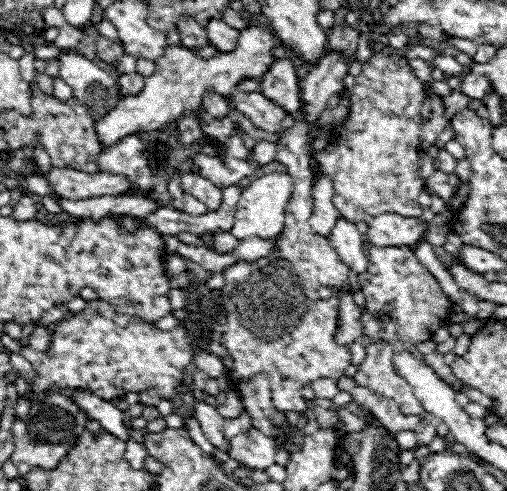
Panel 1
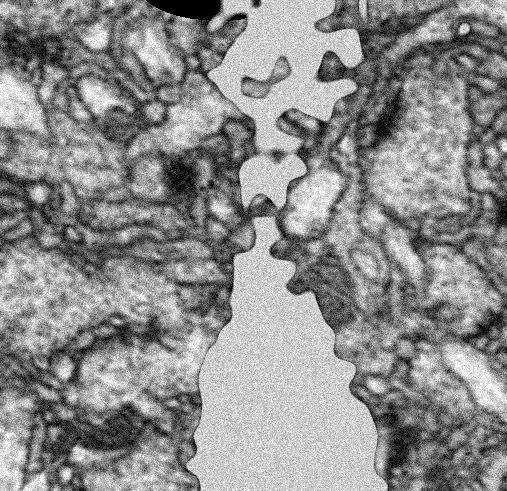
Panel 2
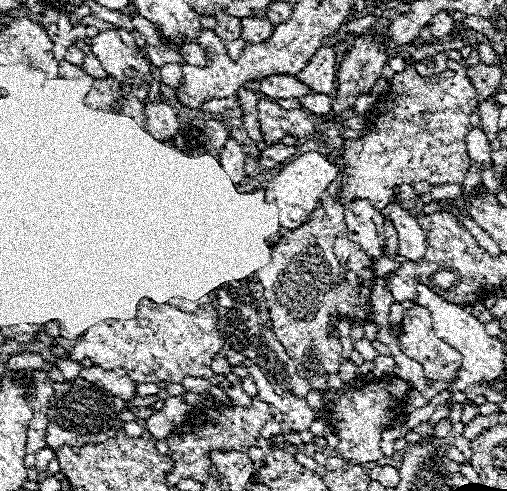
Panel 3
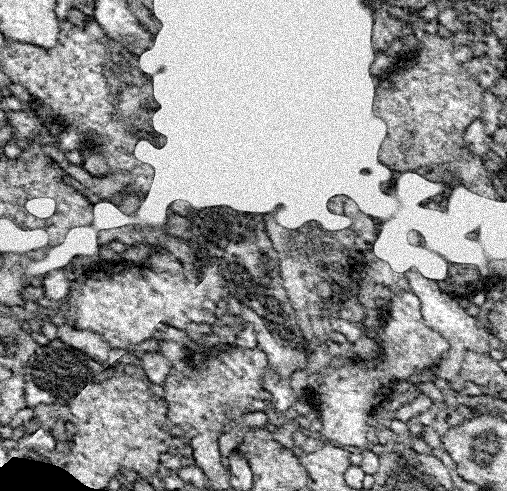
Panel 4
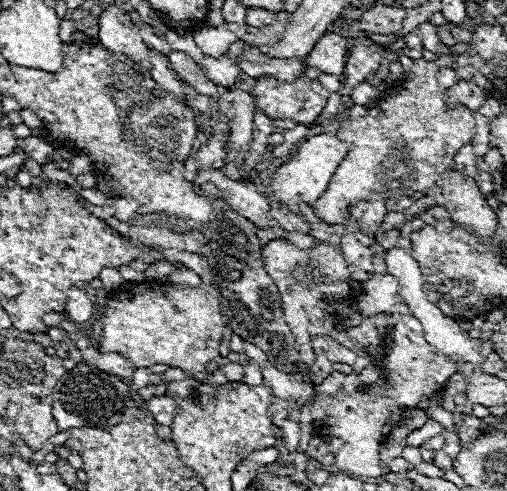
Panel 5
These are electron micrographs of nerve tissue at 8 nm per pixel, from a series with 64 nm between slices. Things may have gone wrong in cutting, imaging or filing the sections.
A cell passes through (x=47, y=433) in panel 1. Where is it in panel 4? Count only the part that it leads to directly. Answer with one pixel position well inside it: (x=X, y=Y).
(x=57, y=374)

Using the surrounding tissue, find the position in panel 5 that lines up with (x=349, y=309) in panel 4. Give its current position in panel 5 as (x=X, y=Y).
(x=353, y=339)

